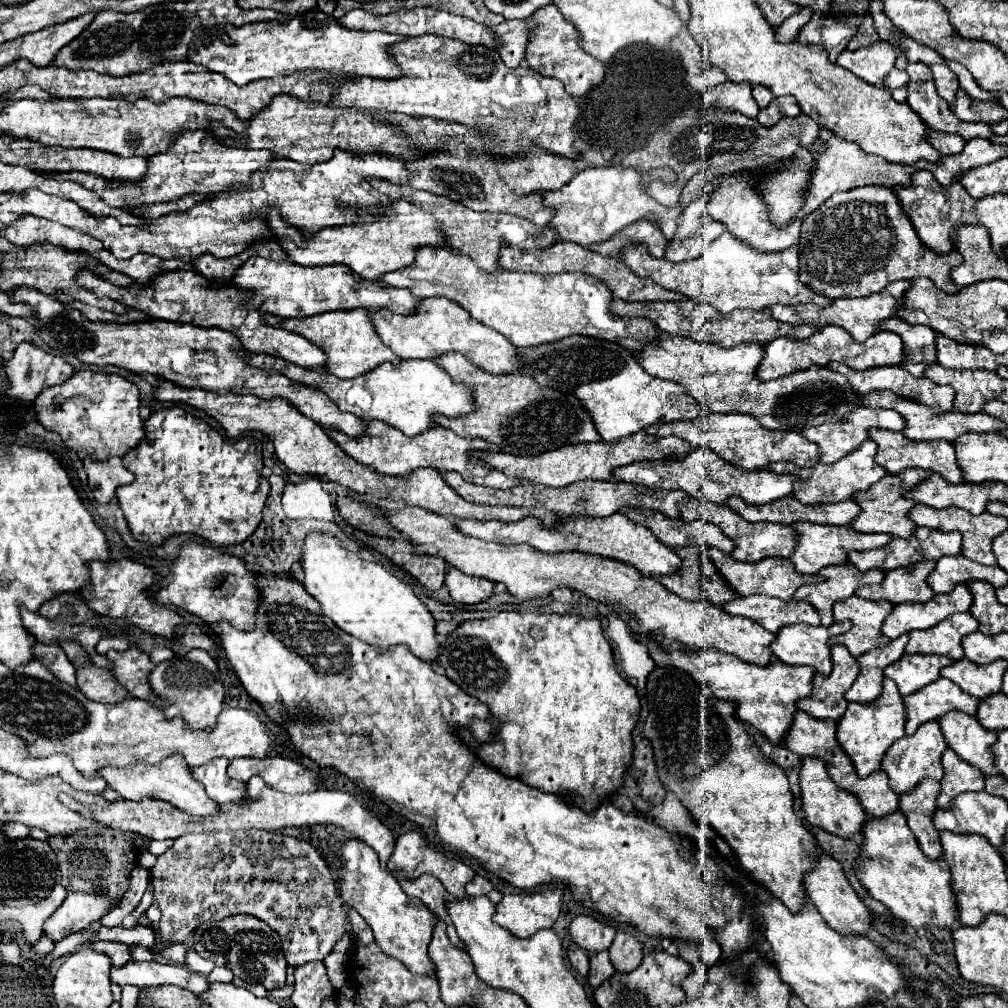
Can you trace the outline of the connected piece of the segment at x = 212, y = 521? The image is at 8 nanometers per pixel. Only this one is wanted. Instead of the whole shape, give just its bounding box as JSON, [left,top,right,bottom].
[117,405,269,547]

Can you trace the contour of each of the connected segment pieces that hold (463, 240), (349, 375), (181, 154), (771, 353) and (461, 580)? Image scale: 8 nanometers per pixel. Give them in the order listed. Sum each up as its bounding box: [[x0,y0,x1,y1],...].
[[393,185,559,273],[267,309,401,379],[63,131,275,208],[757,325,905,381],[445,567,495,603]]

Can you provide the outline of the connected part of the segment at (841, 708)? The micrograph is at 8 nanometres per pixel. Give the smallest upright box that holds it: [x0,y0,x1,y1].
[797,645,859,719]

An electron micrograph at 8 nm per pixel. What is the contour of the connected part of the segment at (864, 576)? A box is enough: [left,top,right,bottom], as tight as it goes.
[795,565,885,627]

